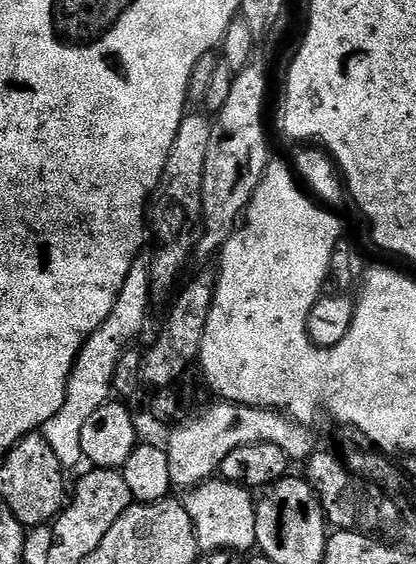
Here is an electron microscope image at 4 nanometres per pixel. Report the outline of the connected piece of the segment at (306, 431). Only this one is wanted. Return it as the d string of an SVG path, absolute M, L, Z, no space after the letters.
M219 401L216 405L204 411L200 416L191 420L187 419L179 426L175 427L169 434L170 440L166 442L168 459L170 460L170 478L173 487L181 490L189 490L205 480L211 479L220 469L221 462L234 452L234 448L245 446L246 444L275 444L277 448L282 448L286 456L293 463L307 463L313 454L317 453L316 434L312 431L311 425L295 422L287 414L282 414L278 410L264 410L260 406L239 406L237 402Z

